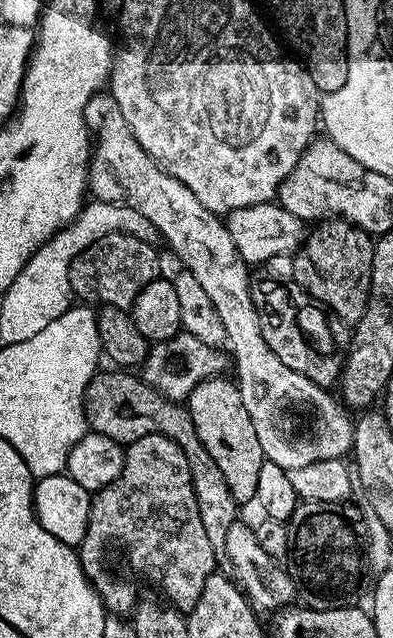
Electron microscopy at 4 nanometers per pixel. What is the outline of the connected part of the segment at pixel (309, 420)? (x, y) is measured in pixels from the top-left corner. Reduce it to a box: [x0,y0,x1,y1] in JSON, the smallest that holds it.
[85,92,354,470]

